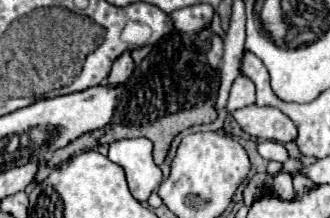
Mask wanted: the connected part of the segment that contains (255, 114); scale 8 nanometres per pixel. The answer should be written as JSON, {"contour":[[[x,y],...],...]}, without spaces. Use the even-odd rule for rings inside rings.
{"contour":[[[248,105],[232,113],[244,133],[258,139],[288,143],[296,139],[296,127],[280,109]]]}

